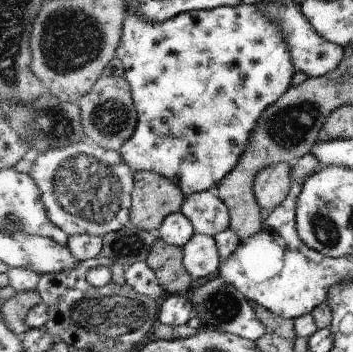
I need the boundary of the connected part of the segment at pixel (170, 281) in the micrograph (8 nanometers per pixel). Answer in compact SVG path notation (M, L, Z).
M155 239L145 261L159 276L166 294L185 293L191 285L191 277L183 264L183 249Z

